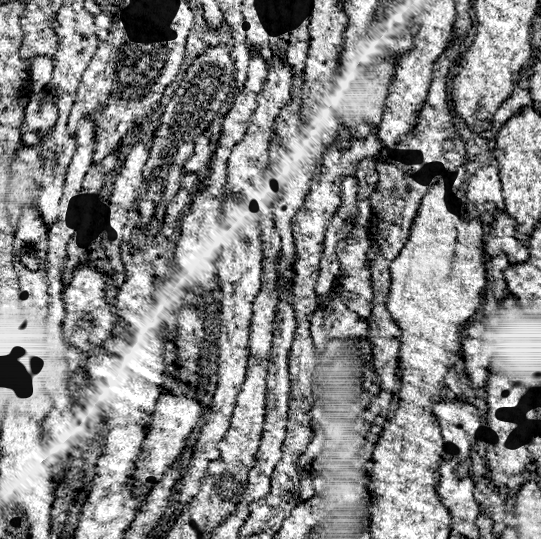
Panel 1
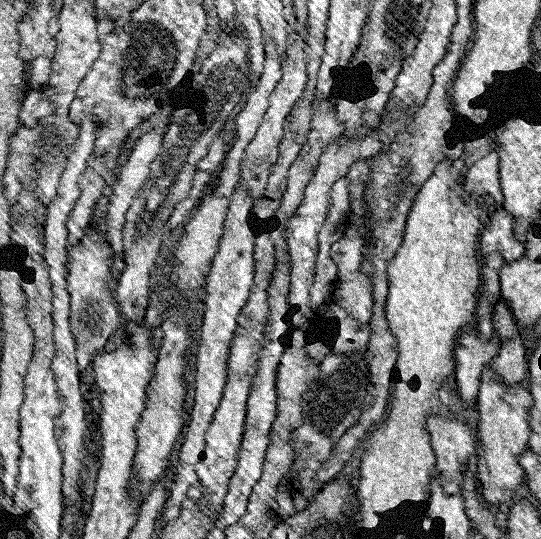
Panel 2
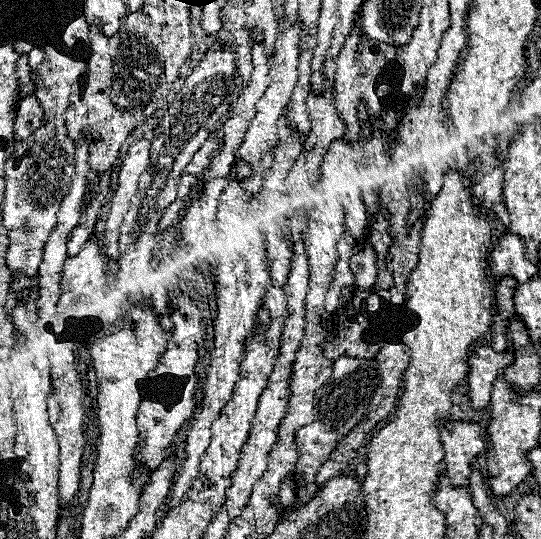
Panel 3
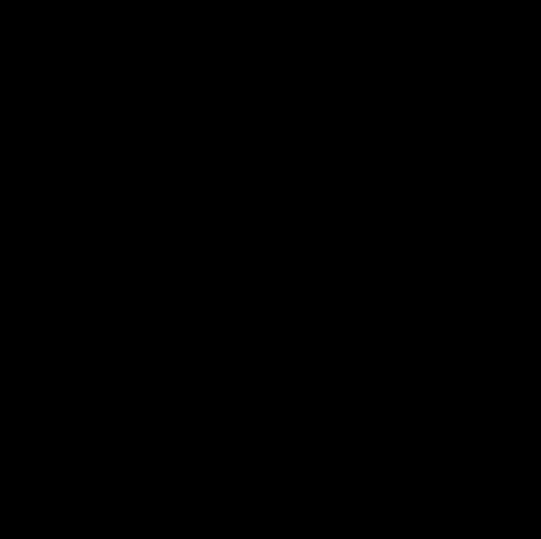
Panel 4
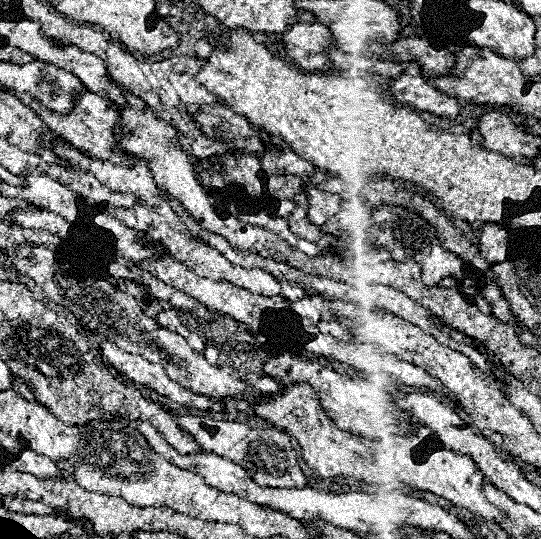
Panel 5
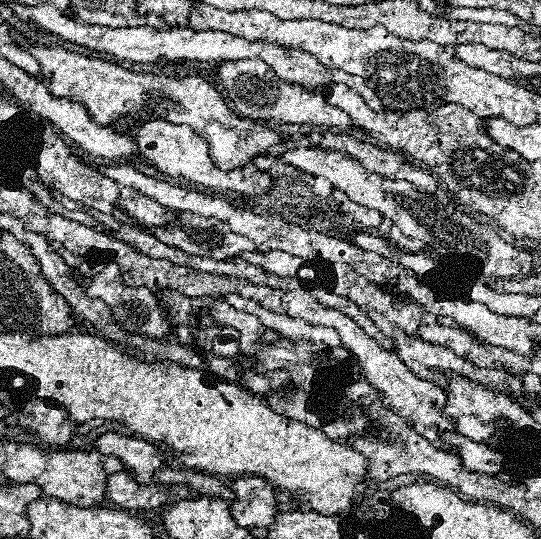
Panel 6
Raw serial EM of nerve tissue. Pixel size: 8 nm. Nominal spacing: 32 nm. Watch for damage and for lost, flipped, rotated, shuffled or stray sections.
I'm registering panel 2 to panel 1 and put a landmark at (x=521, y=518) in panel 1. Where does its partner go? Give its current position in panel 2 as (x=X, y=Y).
(x=512, y=532)

